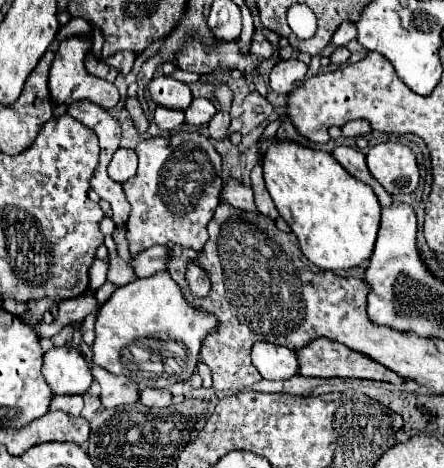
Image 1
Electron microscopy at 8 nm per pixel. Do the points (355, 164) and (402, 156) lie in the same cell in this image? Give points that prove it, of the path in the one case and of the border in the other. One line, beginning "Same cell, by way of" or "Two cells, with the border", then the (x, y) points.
Two cells, with the border (365, 151), (366, 164), (368, 170), (371, 172), (371, 175), (383, 186), (383, 189), (387, 191), (389, 195), (392, 195), (392, 198), (395, 199)

